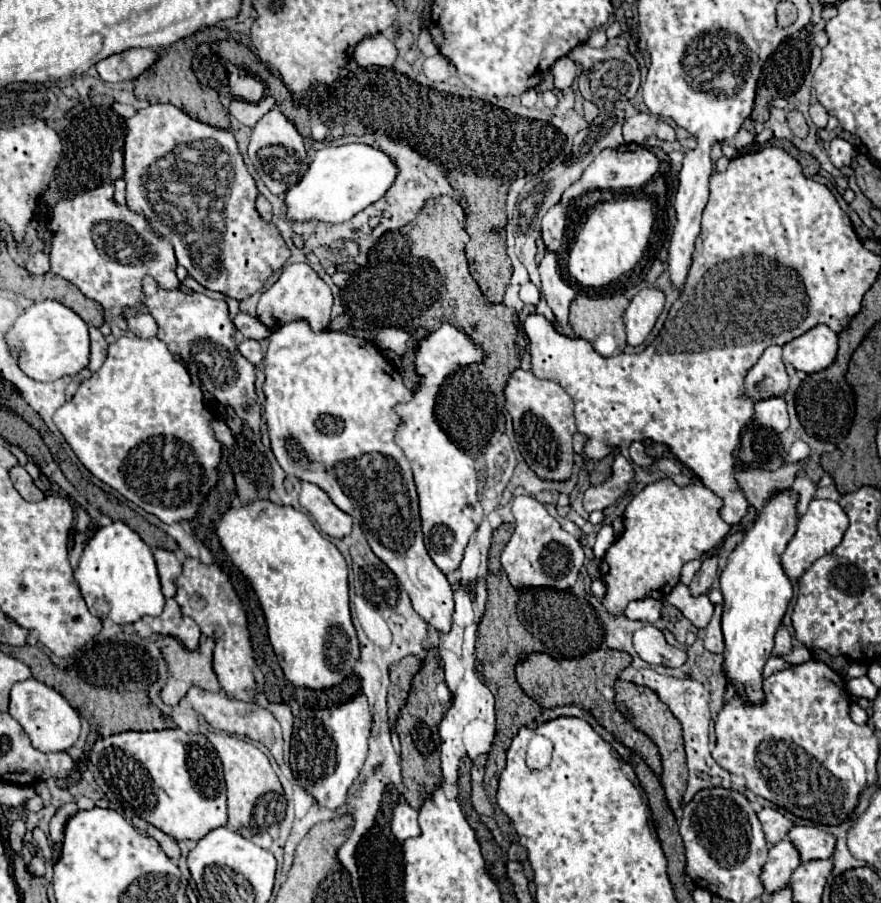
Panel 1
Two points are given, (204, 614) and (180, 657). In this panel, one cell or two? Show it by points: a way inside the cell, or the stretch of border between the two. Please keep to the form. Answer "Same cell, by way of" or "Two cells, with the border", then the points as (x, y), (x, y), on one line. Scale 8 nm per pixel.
Two cells, with the border (202, 636), (207, 636), (215, 642), (213, 669), (219, 680), (220, 692)

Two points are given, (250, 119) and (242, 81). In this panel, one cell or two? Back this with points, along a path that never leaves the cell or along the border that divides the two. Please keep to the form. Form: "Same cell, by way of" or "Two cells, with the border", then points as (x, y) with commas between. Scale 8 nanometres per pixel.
Two cells, with the border (232, 97), (238, 97), (239, 99), (244, 99), (245, 101), (250, 102), (259, 102), (266, 94)

